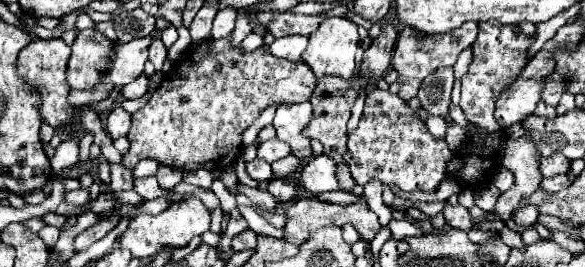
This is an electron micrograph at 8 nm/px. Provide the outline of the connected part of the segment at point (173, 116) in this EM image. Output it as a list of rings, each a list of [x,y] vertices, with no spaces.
[[[230,36],[214,41],[209,40],[209,47],[203,51],[194,49],[201,43],[193,44],[192,49],[189,49],[189,55],[186,51],[181,59],[175,61],[171,73],[165,75],[163,83],[157,87],[149,103],[131,115],[131,129],[127,133],[127,139],[131,145],[127,153],[123,153],[123,161],[121,161],[127,169],[133,169],[141,159],[153,159],[161,165],[181,169],[181,171],[195,171],[199,167],[209,171],[221,171],[237,159],[239,147],[241,147],[241,133],[269,105],[309,101],[317,79],[311,73],[311,69],[307,69],[307,63],[279,59],[259,49],[245,52],[240,46],[233,47],[230,40]]]

